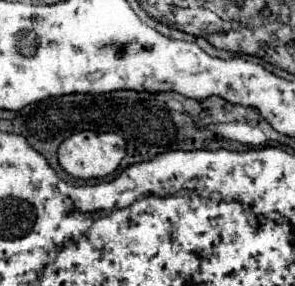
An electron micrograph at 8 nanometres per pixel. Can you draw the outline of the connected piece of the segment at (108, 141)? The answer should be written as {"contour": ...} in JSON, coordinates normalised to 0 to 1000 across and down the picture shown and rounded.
{"contour":[[[271,458],[217,486],[197,514],[197,563],[210,591],[258,626],[332,626],[332,619],[366,619],[380,612],[414,549],[427,535],[427,493],[400,465],[325,465],[325,458]]]}

